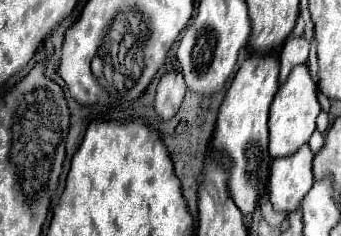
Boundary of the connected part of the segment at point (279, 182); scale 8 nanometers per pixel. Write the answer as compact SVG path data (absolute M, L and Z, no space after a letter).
M305 144L295 154L275 158L269 176L269 200L277 212L293 212L313 186L313 152Z

